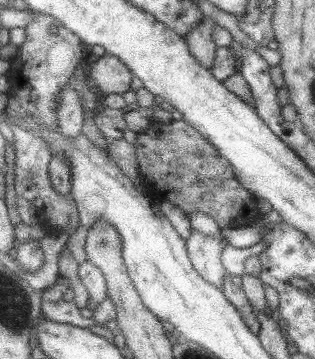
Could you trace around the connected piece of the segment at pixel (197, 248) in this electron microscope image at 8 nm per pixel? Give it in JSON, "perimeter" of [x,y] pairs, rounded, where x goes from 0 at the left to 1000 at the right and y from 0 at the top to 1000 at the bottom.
{"perimeter":[[[610,632],[603,657],[590,666],[606,724],[632,763],[695,799],[708,802],[714,769],[730,763],[708,724],[708,699],[721,682],[733,682],[717,663],[657,657]]]}

